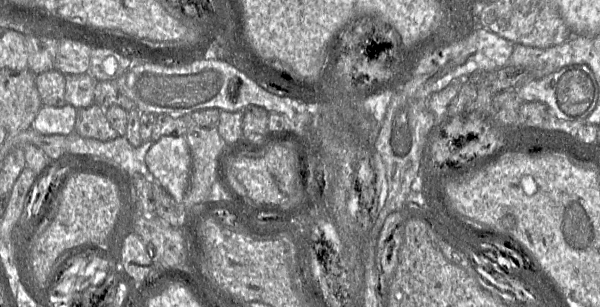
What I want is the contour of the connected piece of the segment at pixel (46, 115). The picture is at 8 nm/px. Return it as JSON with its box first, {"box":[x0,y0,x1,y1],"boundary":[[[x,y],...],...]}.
{"box":[31,104,77,135],"boundary":[[[70,104],[42,106],[31,127],[43,135],[69,135],[74,132],[76,116],[77,108]]]}

